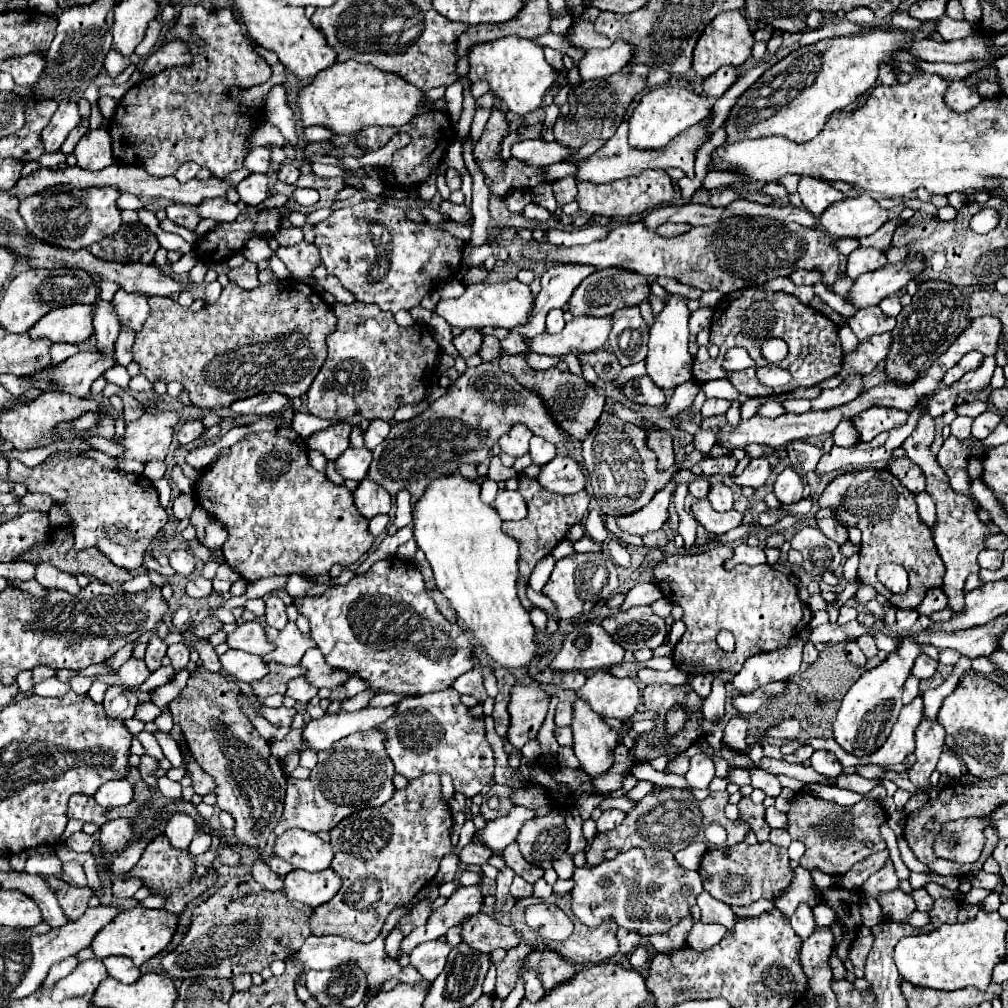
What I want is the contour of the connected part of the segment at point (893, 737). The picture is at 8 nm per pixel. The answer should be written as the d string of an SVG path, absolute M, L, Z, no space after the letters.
M916 697L912 703L904 705L900 715L898 715L898 721L892 727L892 733L890 733L888 741L876 753L872 753L868 757L852 757L852 755L848 755L834 739L818 737L818 739L808 739L806 743L812 745L814 749L832 751L840 759L840 763L844 767L896 765L896 763L902 763L910 753L914 753L914 731L916 731L918 723L920 723L922 709L924 709L922 697Z

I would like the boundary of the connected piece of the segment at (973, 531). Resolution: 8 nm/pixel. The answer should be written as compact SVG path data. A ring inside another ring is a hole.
M922 415L918 427L914 429L914 433L904 441L904 449L908 453L908 457L920 465L920 469L924 471L926 477L926 493L932 497L932 501L936 503L936 527L932 527L932 535L934 535L934 543L938 549L938 555L942 557L944 565L946 565L946 573L944 573L944 583L942 589L948 595L948 605L952 611L960 611L960 607L964 607L964 581L970 573L980 571L980 565L976 561L978 553L984 549L984 541L986 537L992 535L992 531L980 523L972 503L968 497L958 495L952 491L952 487L948 485L948 477L944 475L944 469L940 467L936 455L930 453L930 445L934 441L934 421L928 415Z

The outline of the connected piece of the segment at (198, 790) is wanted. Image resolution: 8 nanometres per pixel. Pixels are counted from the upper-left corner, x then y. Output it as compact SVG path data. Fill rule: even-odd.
M186 753L186 755L183 756L188 759L187 771L192 779L192 788L194 792L202 797L208 795L208 793L214 793L214 789L216 789L214 779L198 767L198 763L194 761L194 758L190 753Z

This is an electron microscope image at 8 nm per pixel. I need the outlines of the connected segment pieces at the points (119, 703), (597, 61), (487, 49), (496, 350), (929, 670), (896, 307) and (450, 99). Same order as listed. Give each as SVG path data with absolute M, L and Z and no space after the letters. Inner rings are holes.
M110 687L104 697L104 709L114 719L132 719L140 699L130 687Z
M616 41L608 49L592 49L578 65L580 77L588 81L588 79L602 79L612 73L618 73L632 61L634 53L636 53L636 47L624 41Z
M510 35L508 39L496 39L492 43L478 43L470 49L470 83L480 79L490 83L490 89L504 101L504 105L516 113L526 115L542 105L544 93L556 83L558 71L544 59L542 45L532 43L530 39L520 39Z
M484 337L484 343L480 347L479 354L482 355L483 362L492 362L500 355L500 341L496 337Z
M918 655L912 667L912 675L916 675L918 679L928 679L936 673L936 667L938 667L938 661L930 659L928 655Z
M886 297L880 303L880 309L886 311L886 313L892 313L892 317L896 317L902 311L902 305L900 305L900 299L898 297Z
M459 81L447 87L445 100L447 102L447 113L450 115L450 120L452 124L456 124L460 119L463 109L463 86Z

